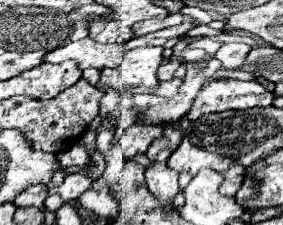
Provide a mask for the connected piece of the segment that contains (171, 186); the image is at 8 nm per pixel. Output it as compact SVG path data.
M152 162L146 168L146 182L148 188L154 196L158 196L164 204L168 204L176 192L180 190L178 186L178 172L172 172L166 162Z

